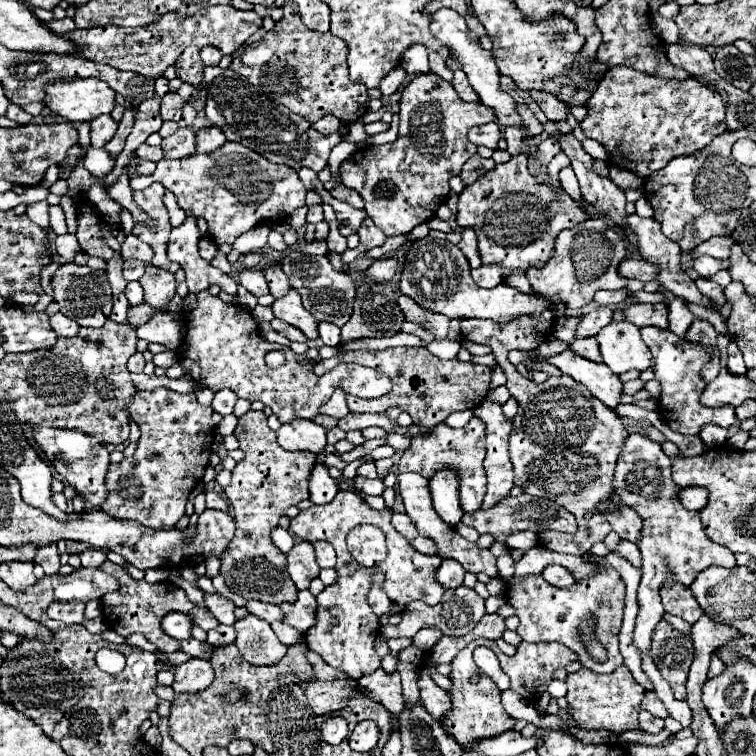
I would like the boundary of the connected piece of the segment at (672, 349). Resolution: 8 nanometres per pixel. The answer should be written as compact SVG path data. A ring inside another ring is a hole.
M642 327L642 341L648 345L652 351L652 371L654 379L660 383L662 393L658 397L660 405L660 415L664 423L680 433L680 435L698 435L704 425L720 425L720 427L730 427L736 423L736 413L732 405L722 405L722 407L706 407L700 403L702 391L706 387L706 381L702 379L700 371L702 367L710 361L710 353L706 345L692 343L688 339L678 337L670 329L660 329L660 327Z

